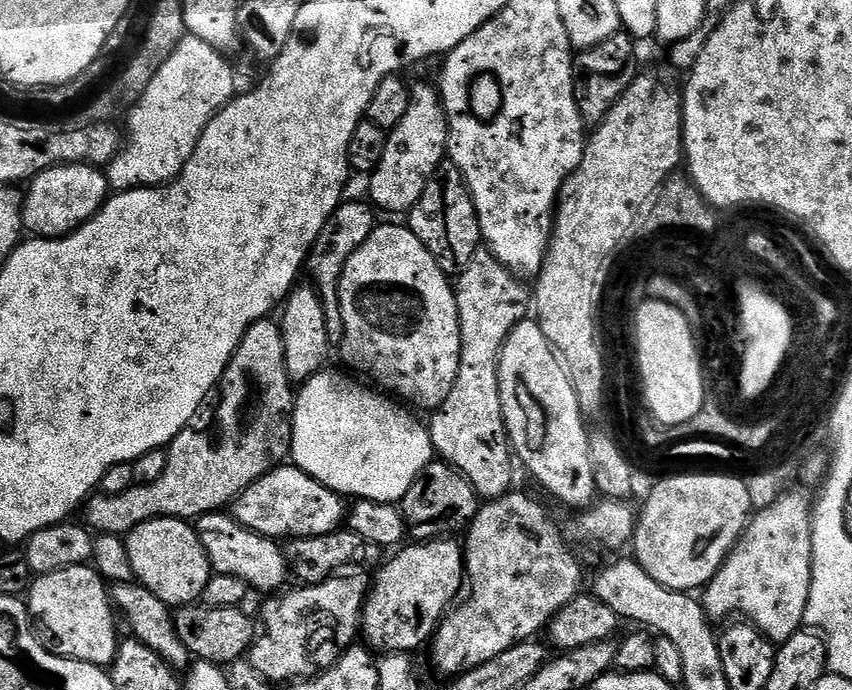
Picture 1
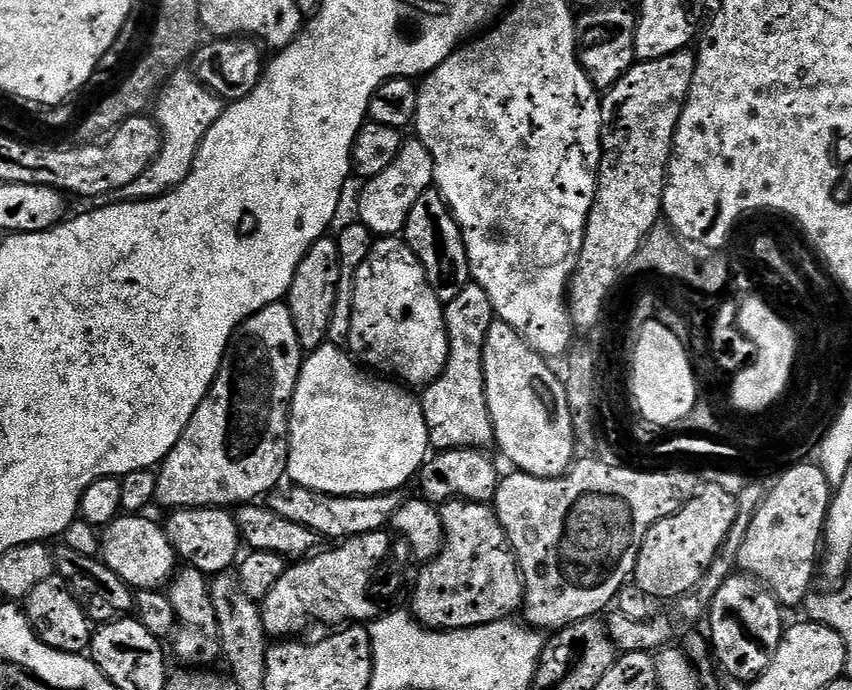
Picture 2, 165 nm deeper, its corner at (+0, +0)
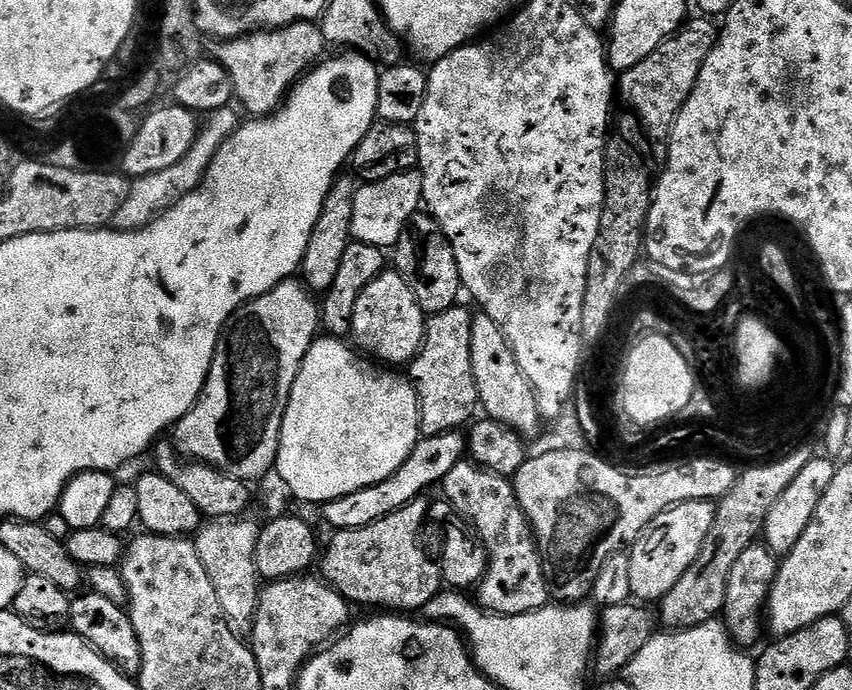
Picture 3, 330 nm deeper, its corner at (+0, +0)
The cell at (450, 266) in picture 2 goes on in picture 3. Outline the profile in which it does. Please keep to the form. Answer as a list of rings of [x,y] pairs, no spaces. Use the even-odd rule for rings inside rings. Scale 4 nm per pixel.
[[[417,214],[404,228],[402,238],[396,243],[395,271],[404,277],[404,281],[414,290],[418,306],[425,314],[445,312],[457,307],[459,296],[462,296],[462,285],[458,274],[458,262],[454,250],[438,222],[430,214]]]

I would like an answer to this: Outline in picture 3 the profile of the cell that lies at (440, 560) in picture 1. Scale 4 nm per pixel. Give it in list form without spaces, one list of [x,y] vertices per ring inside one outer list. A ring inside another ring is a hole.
[[[465,458],[458,462],[458,466],[454,466],[454,470],[450,470],[450,474],[446,474],[442,491],[445,492],[443,495],[448,503],[472,525],[476,535],[488,548],[488,568],[484,571],[484,579],[478,585],[479,607],[493,616],[517,616],[549,607],[550,576],[546,571],[546,560],[540,555],[536,536],[532,532],[532,523],[528,521],[528,515],[522,510],[516,497],[515,483],[509,477],[500,476],[477,464],[475,460]]]

